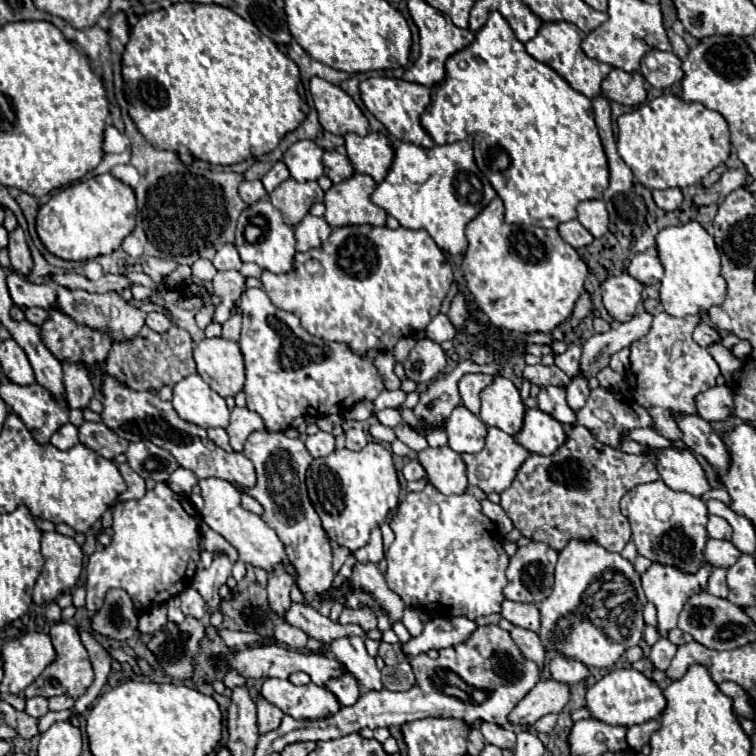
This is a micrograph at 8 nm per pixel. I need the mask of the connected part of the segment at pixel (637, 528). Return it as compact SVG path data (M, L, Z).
M663 480L639 484L621 498L621 514L629 520L637 552L651 562L679 566L685 572L697 572L703 564L703 548L707 542L707 506L701 498L687 492L675 492Z

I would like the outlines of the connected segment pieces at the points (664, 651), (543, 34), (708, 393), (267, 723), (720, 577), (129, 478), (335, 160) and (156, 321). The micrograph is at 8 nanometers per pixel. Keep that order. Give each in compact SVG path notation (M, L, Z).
M659 638L653 644L651 652L649 652L649 662L653 664L655 670L663 670L665 672L669 668L669 664L671 664L673 656L675 656L675 650L677 650L677 646L671 644L667 638Z
M543 22L537 36L533 40L525 42L525 48L535 60L551 66L557 74L561 74L569 82L571 88L585 94L587 98L593 98L593 96L601 94L601 82L611 72L611 66L603 64L599 60L587 58L585 52L581 50L583 38L585 38L585 32L579 30L571 22Z
M713 386L701 394L697 394L697 414L711 420L725 420L733 410L733 392L727 386Z
M259 696L257 698L257 718L259 718L259 734L265 734L265 732L279 728L283 720L283 712L275 708L273 704L269 704L263 696Z
M713 568L711 578L709 578L709 586L707 586L709 594L719 596L719 598L727 598L729 588L727 588L727 582L725 582L725 574L727 572L723 568Z
M119 464L117 468L119 468L121 476L123 476L125 482L127 482L127 490L119 496L119 502L123 502L123 500L133 500L133 498L139 500L141 496L145 496L145 480L143 480L137 472L133 472L127 464Z
M335 150L323 152L323 168L325 168L325 176L329 176L333 184L347 180L355 172L349 158L345 154L335 152Z
M149 312L147 318L145 318L145 324L147 324L151 330L163 334L163 332L167 332L167 330L171 328L173 322L171 322L163 312Z

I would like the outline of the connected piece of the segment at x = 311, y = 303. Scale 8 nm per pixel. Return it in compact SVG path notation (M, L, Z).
M371 224L335 228L335 230L331 232L331 236L325 240L325 244L321 244L319 248L313 248L313 250L309 250L309 252L297 252L297 254L293 256L293 270L291 270L291 272L275 274L275 272L263 270L263 274L261 274L263 290L269 294L271 302L273 302L277 308L295 314L295 316L301 320L301 326L303 326L309 334L313 334L313 336L317 336L317 338L323 338L323 340L345 342L345 344L349 344L351 352L357 352L357 354L365 354L365 352L369 352L369 350L393 350L393 346L395 346L401 338L407 338L407 336L413 336L413 334L419 332L419 330L425 330L427 324L431 322L431 318L435 318L435 316L439 314L441 302L443 302L445 294L449 292L451 282L453 282L451 266L449 266L449 262L445 260L441 248L433 242L433 238L431 238L425 230L409 230L409 228L391 230L391 228L387 228L387 226L371 226Z

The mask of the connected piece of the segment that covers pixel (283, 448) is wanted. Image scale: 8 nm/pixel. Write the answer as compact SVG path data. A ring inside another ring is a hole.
M269 430L251 432L241 454L253 462L257 484L253 488L241 488L241 484L233 486L239 492L253 496L263 506L261 518L277 532L279 540L285 544L289 560L299 572L299 588L305 594L307 604L313 604L319 600L319 594L331 588L335 576L331 566L331 542L327 532L321 528L321 518L317 516L305 486L305 474L313 462L313 456L309 456L305 444L299 438L291 440L283 432Z

